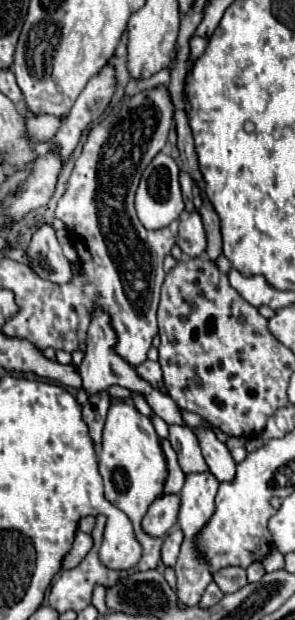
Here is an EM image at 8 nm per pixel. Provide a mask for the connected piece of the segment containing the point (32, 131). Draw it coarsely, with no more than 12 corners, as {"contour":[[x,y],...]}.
{"contour":[[27,108],[25,130],[31,146],[51,140],[63,118],[33,114]]}

